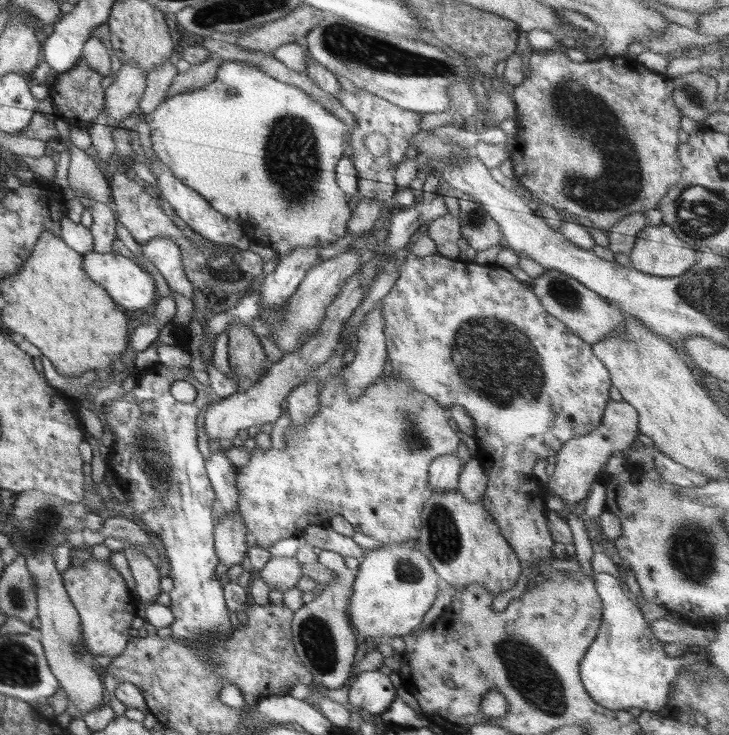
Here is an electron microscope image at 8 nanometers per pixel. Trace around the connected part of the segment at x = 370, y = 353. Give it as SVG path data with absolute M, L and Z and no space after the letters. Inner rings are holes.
M382 300L376 303L376 307L362 319L362 325L356 329L358 348L354 361L341 372L344 378L345 391L351 398L358 398L367 386L374 385L377 378L381 376L382 368L386 363L387 349L386 337L384 336L384 319L382 319Z

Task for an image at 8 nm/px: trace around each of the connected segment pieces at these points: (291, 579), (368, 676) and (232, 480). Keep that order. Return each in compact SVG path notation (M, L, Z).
M272 556L262 571L257 574L271 590L276 589L283 593L294 587L300 580L302 567L295 557Z
M363 671L356 676L348 692L352 708L363 708L372 715L382 715L397 695L388 675L380 671Z
M219 447L218 451L211 453L205 461L205 471L215 492L216 506L226 512L235 512L239 502L236 488L237 467L230 462L226 451Z

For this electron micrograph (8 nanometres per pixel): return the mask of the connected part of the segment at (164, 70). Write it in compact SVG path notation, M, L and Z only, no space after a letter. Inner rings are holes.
M165 60L150 72L147 76L148 84L146 90L136 111L144 116L154 112L158 108L158 105L165 101L166 91L170 88L170 84L174 82L174 77L177 74L176 67L169 60Z

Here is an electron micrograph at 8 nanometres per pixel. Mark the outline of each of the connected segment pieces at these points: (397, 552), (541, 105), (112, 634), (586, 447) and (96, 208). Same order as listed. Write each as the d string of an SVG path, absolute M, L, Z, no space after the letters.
M387 543L378 549L368 549L353 582L351 602L347 605L349 621L367 640L412 633L438 595L439 581L434 567L419 549L410 549L400 543Z
M552 47L545 51L528 51L526 65L529 68L530 76L513 90L512 100L516 104L517 130L513 149L509 159L513 164L513 176L529 190L538 200L550 204L556 209L561 208L571 212L574 216L584 216L592 222L593 226L599 229L608 230L613 224L622 220L625 216L635 212L646 212L652 208L657 208L661 198L666 196L673 184L681 180L681 164L677 146L680 144L678 130L683 114L675 105L671 97L674 86L671 79L666 74L660 74L648 69L644 64L639 63L635 56L615 56L611 59L596 62L575 63L568 58L566 53L558 47Z
M87 558L76 567L70 567L62 574L65 589L77 607L82 622L82 637L85 646L94 654L114 659L126 648L128 639L134 634L132 620L137 616L139 603L135 592L128 589L124 578L115 570L110 559L97 561Z
M610 400L606 405L600 425L589 434L566 441L556 454L557 462L550 471L548 484L542 483L547 496L560 497L568 506L586 499L596 480L600 468L606 465L614 454L626 454L636 444L639 434L638 412L626 401Z
M91 196L86 198L89 200L86 210L93 216L93 224L89 229L94 239L93 251L100 254L110 252L112 242L117 236L115 233L116 212L112 206L94 200Z

